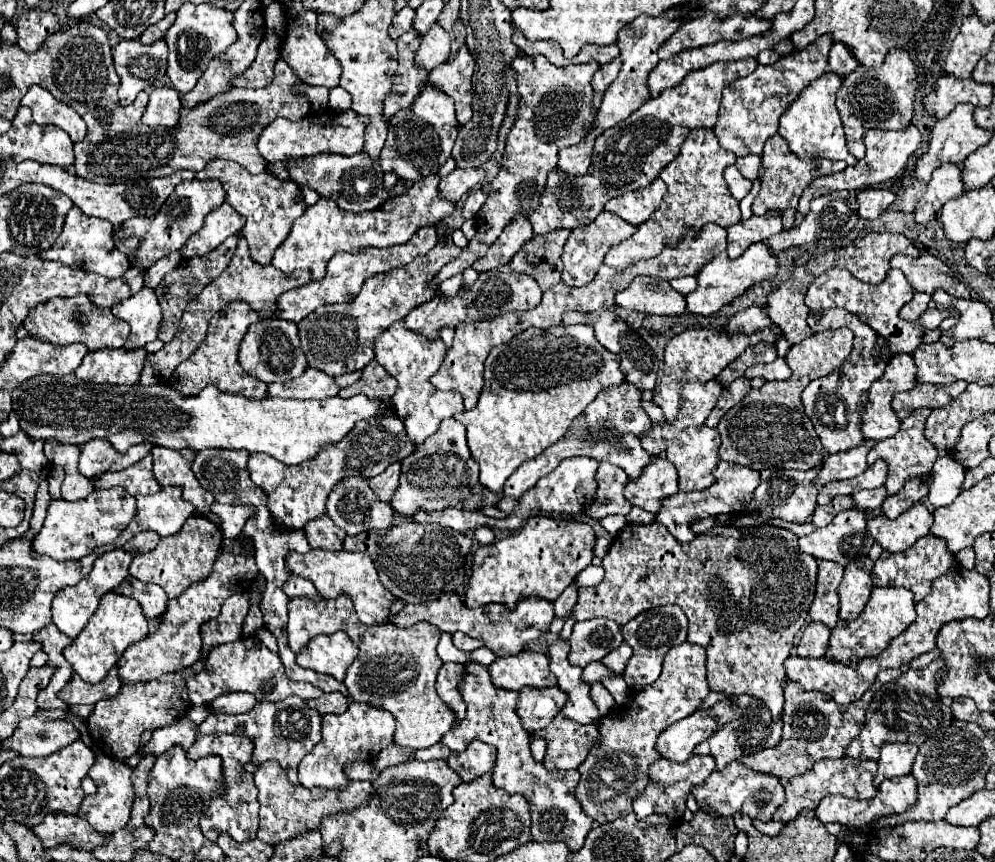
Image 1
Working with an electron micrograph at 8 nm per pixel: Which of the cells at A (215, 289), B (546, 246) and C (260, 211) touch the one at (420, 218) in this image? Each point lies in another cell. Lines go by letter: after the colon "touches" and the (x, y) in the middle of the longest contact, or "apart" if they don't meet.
A: touches (292, 272)
B: apart
C: touches (288, 234)

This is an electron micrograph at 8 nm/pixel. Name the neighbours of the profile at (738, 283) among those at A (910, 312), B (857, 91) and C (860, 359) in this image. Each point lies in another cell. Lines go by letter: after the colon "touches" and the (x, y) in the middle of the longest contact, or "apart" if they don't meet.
A: apart
B: apart
C: apart

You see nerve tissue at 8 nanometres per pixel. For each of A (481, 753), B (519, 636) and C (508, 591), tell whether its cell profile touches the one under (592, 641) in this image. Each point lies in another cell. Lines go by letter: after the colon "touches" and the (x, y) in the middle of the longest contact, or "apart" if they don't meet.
A: apart
B: apart
C: apart

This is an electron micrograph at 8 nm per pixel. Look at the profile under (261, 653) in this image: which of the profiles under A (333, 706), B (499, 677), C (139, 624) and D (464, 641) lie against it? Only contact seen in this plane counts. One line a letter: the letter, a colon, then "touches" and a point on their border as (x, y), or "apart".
A: touches (315, 698)
B: apart
C: apart
D: apart

